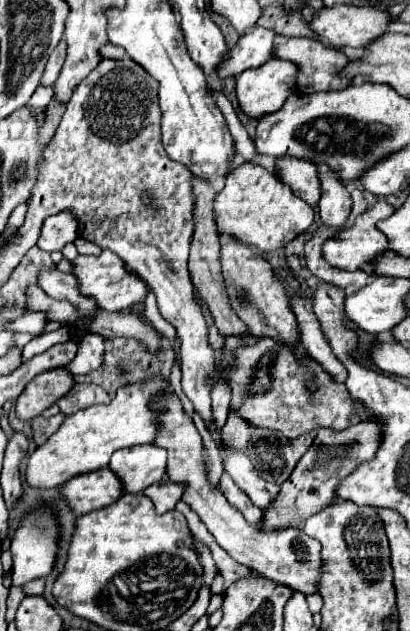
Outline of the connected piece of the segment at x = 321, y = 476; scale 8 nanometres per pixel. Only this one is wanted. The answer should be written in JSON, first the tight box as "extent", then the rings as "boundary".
{"extent":[263,421,381,531],"boundary":[[[361,421],[357,425],[351,425],[345,431],[319,429],[313,445],[293,469],[289,481],[281,485],[279,497],[273,501],[273,505],[265,509],[263,529],[271,531],[271,529],[285,527],[285,525],[295,527],[297,523],[305,521],[313,513],[319,513],[333,499],[335,487],[349,473],[353,473],[363,461],[371,459],[377,453],[379,445],[381,445],[381,425],[377,421]]]}

